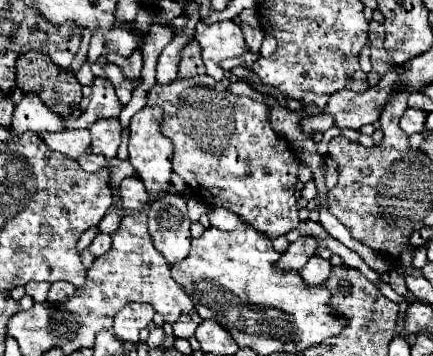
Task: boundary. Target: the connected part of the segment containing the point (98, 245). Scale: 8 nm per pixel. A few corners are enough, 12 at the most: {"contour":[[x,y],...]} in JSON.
{"contour":[[97,234],[89,244],[91,254],[103,256],[111,246],[109,234]]}

